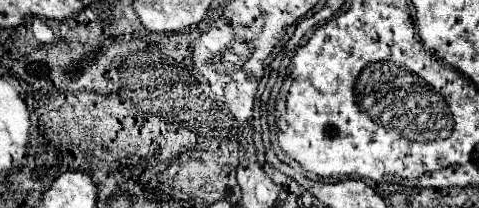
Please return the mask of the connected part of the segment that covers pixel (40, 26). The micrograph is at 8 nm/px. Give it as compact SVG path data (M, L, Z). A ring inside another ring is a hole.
M38 17L32 19L32 33L34 33L34 37L36 37L38 41L42 41L42 43L52 43L52 39L54 39L52 29L50 29L42 19L38 19Z

